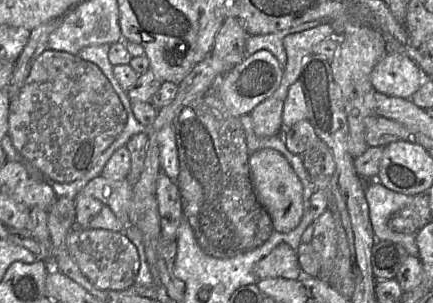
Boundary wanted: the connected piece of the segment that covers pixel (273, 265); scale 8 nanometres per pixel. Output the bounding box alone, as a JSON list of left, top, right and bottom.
[254,243,302,279]

